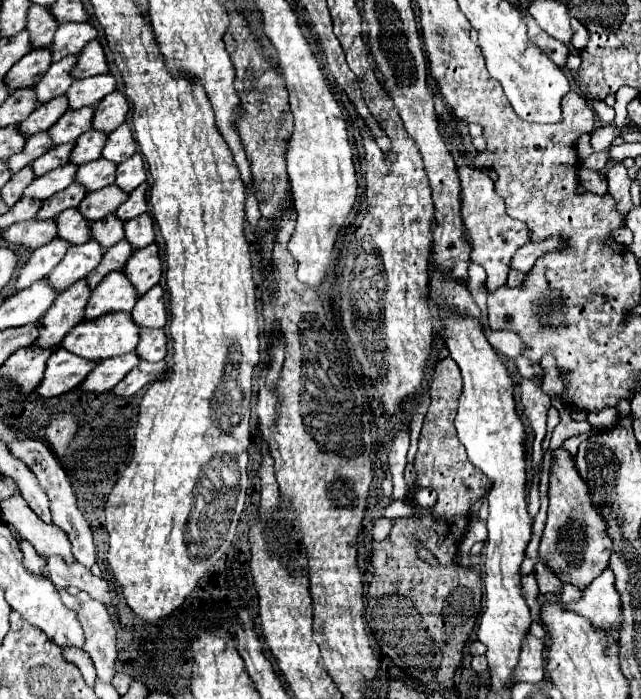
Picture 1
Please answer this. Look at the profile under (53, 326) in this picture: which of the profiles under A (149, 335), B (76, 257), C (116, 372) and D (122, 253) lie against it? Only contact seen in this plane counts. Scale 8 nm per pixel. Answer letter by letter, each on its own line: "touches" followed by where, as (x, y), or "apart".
A: apart
B: touches (73, 284)
C: apart
D: touches (88, 284)

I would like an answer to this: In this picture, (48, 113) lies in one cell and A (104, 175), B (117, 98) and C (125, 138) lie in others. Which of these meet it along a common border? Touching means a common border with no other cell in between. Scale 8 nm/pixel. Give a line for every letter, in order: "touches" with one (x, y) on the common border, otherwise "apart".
A: apart
B: apart
C: apart

